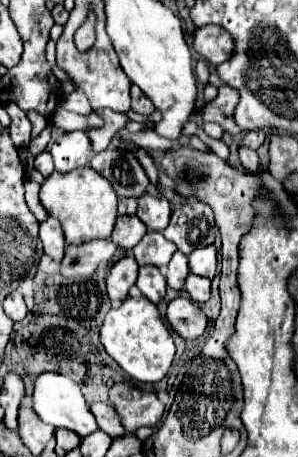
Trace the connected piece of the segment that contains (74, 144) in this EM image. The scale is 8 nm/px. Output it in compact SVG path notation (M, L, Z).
M83 130L63 132L55 138L51 154L57 172L71 172L75 168L83 168L89 162L89 156L93 154L91 140Z

